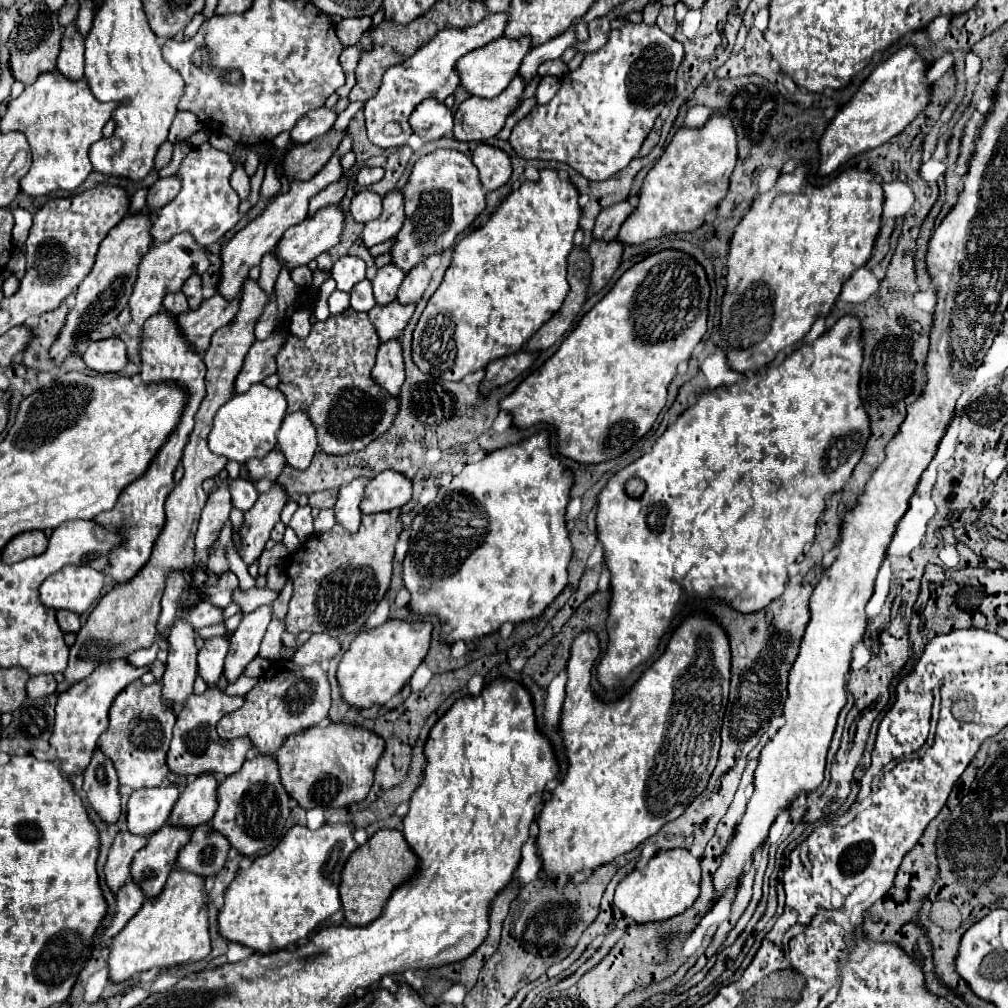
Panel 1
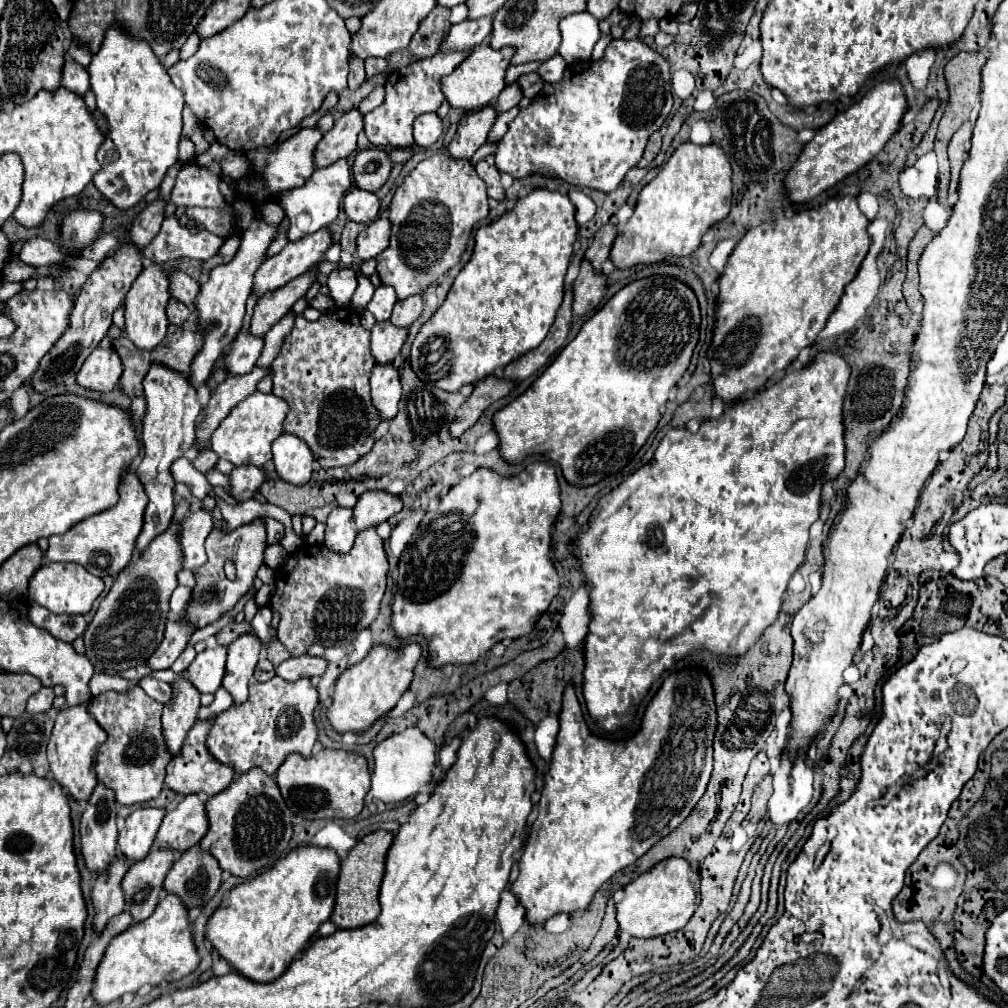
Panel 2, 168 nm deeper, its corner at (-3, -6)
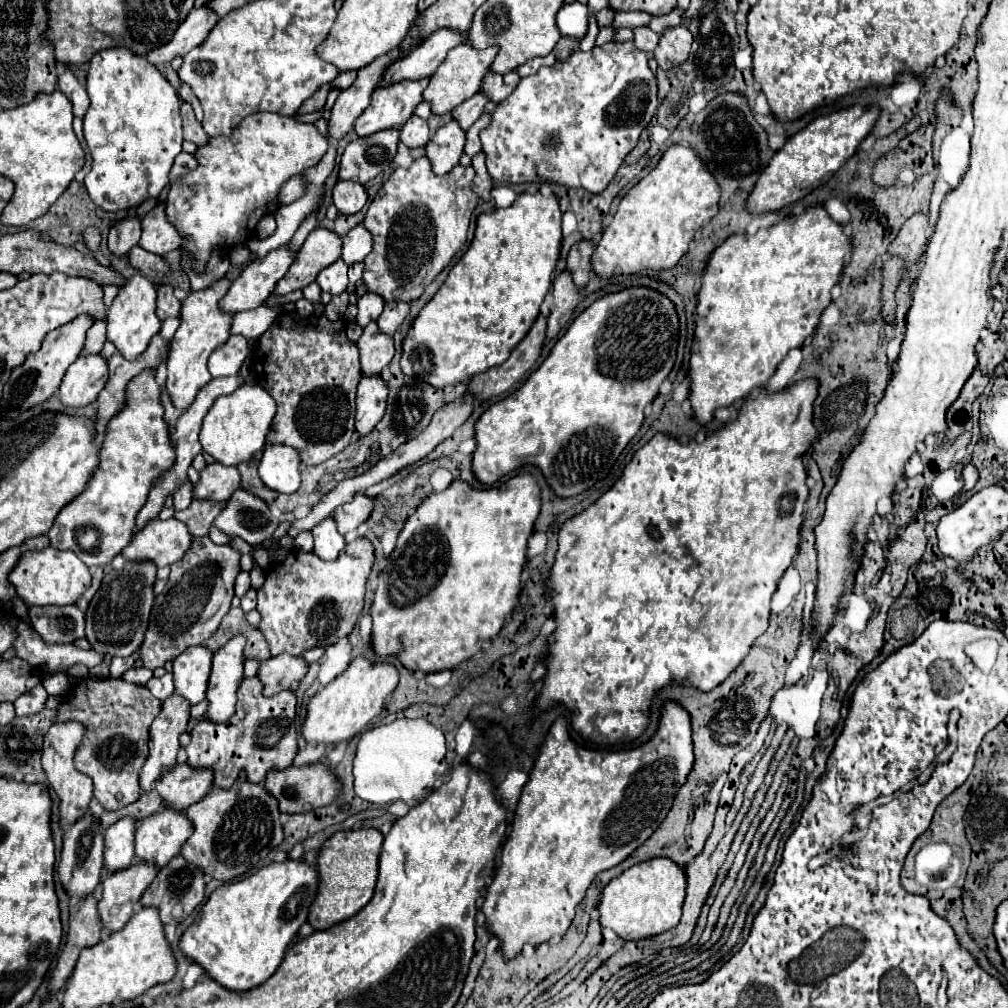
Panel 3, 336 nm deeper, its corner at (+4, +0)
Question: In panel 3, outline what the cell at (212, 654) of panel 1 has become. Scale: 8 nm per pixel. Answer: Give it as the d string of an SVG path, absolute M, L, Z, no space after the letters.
M193 647L181 653L173 661L173 681L175 695L187 699L191 705L197 705L205 699L205 689L211 673L211 657L209 649Z

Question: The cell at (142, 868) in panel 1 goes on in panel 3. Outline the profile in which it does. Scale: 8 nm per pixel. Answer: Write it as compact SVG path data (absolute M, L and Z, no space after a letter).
M135 861L129 869L117 871L101 883L103 895L97 903L97 913L105 931L115 933L125 927L155 875L157 869L149 869L149 865L137 865Z

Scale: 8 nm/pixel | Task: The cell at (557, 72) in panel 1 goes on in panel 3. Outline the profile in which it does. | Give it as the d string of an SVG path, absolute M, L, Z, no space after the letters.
M489 71L481 79L479 93L483 93L489 101L497 103L497 101L503 101L505 97L509 97L509 93L513 93L513 89L517 87L517 81L519 81L519 75L515 71L505 73L505 75L495 75Z

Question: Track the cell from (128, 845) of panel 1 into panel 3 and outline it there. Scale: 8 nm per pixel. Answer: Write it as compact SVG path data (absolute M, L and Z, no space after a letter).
M93 895L69 905L69 931L63 951L49 977L49 995L65 987L69 973L79 957L79 951L93 947L101 939L101 925L97 921L97 899Z

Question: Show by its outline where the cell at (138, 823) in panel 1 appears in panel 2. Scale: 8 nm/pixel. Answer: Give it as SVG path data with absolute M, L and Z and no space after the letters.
M140 807L126 817L126 825L118 835L118 849L126 859L140 861L150 853L164 815L164 807Z

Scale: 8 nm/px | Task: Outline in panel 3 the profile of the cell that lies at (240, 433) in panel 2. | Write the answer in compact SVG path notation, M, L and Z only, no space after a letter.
M245 383L231 395L221 395L213 401L199 433L203 451L221 465L239 465L243 461L249 461L253 453L265 445L265 437L273 417L275 401L269 397L269 393L261 385Z

